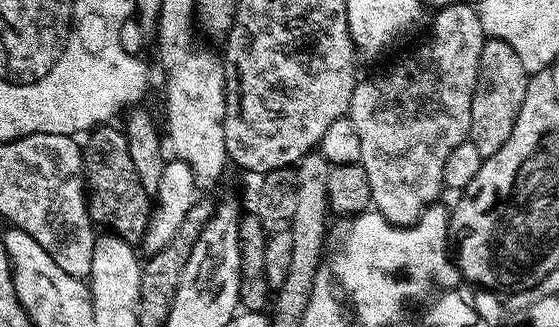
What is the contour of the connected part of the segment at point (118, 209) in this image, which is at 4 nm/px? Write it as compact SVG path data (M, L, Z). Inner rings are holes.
M93 148L93 156L101 156L101 160L84 160L85 178L87 181L87 203L89 219L94 225L103 226L102 229L125 239L129 244L136 245L144 238L151 215L149 206L150 189L139 182L139 173L131 162L131 150L126 148ZM101 152L125 152L125 160L117 160L117 156L101 156ZM93 164L101 164L101 172L93 172Z

